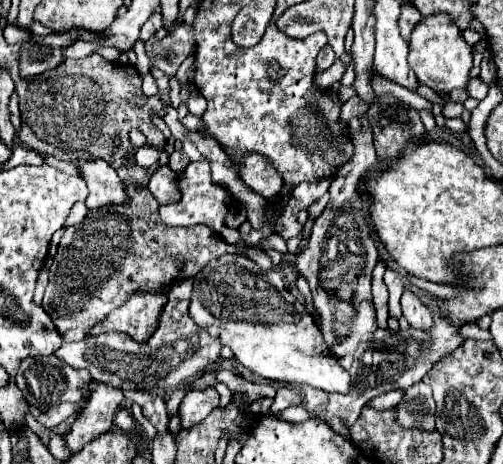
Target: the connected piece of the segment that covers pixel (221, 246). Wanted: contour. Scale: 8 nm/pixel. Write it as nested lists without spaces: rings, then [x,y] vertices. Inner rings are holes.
[[[129,160],[127,170],[129,180],[125,182],[125,190],[131,196],[129,206],[103,206],[91,210],[81,224],[67,228],[53,258],[49,270],[49,284],[41,306],[55,322],[59,334],[69,342],[85,338],[85,334],[97,322],[101,322],[101,318],[107,318],[109,312],[113,312],[117,306],[123,306],[125,298],[129,298],[129,294],[135,294],[135,290],[163,290],[173,286],[181,278],[197,276],[201,268],[205,268],[207,262],[211,262],[213,258],[221,258],[223,254],[245,254],[245,248],[237,244],[227,244],[219,234],[213,234],[209,226],[165,226],[157,212],[157,200],[149,194],[149,190],[141,188],[147,184],[145,170],[133,160]]]

